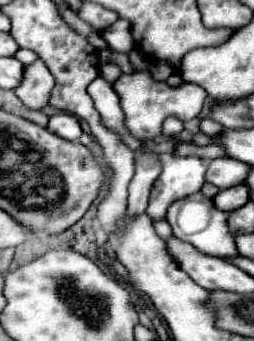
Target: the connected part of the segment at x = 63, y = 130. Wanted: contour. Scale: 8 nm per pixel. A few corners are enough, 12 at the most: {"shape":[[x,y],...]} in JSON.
{"shape":[[68,113],[50,117],[46,129],[66,141],[82,135],[78,119]]}

